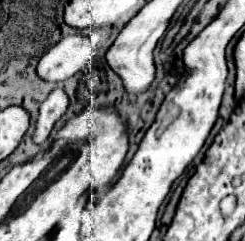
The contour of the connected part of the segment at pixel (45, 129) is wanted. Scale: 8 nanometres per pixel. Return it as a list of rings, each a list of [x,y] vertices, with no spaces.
[[[55,88],[41,102],[41,106],[39,106],[39,118],[37,118],[35,132],[33,132],[33,142],[35,144],[43,144],[49,138],[55,122],[65,114],[67,106],[69,106],[69,98],[67,98],[67,94],[61,88]]]

